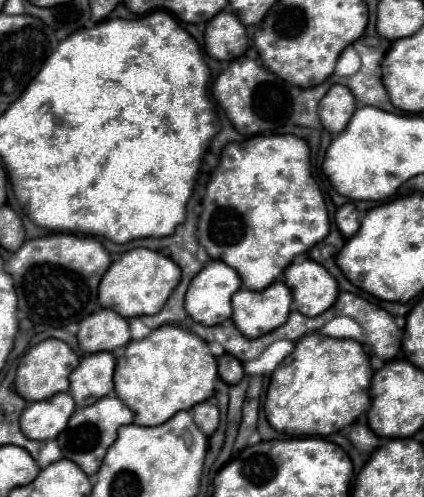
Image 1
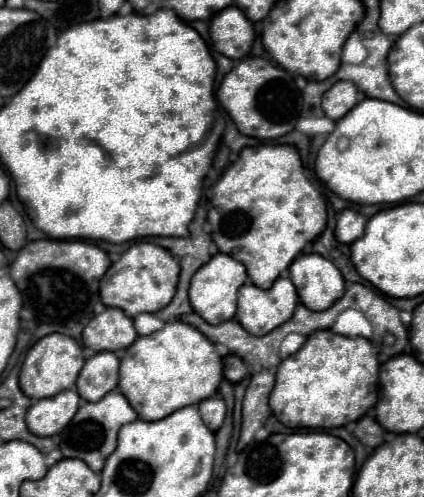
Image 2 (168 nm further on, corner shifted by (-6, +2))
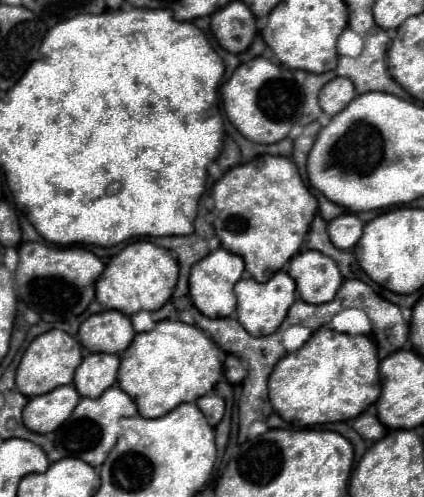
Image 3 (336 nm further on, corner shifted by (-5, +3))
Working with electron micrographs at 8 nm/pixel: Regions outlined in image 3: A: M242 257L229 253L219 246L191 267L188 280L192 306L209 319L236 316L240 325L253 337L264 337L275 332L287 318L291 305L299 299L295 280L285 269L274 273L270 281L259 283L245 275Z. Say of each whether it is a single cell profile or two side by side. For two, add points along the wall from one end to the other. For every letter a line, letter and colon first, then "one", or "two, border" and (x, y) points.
A: two, border (245, 276), (233, 288), (236, 298), (235, 314)

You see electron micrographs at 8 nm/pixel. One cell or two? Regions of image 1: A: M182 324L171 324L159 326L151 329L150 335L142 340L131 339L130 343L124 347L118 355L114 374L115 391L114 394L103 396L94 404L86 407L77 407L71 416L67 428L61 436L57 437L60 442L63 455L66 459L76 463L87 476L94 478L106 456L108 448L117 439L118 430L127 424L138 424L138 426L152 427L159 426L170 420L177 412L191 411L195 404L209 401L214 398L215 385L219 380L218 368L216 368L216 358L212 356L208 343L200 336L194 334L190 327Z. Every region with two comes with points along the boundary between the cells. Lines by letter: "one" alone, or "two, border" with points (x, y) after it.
A: two, border (113, 394), (129, 409), (133, 422)

